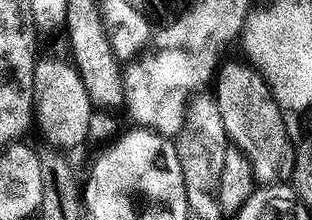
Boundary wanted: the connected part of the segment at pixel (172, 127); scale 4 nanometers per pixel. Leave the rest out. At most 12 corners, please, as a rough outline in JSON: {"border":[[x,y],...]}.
{"border":[[159,48],[125,64],[135,126],[174,137],[224,49]]}

